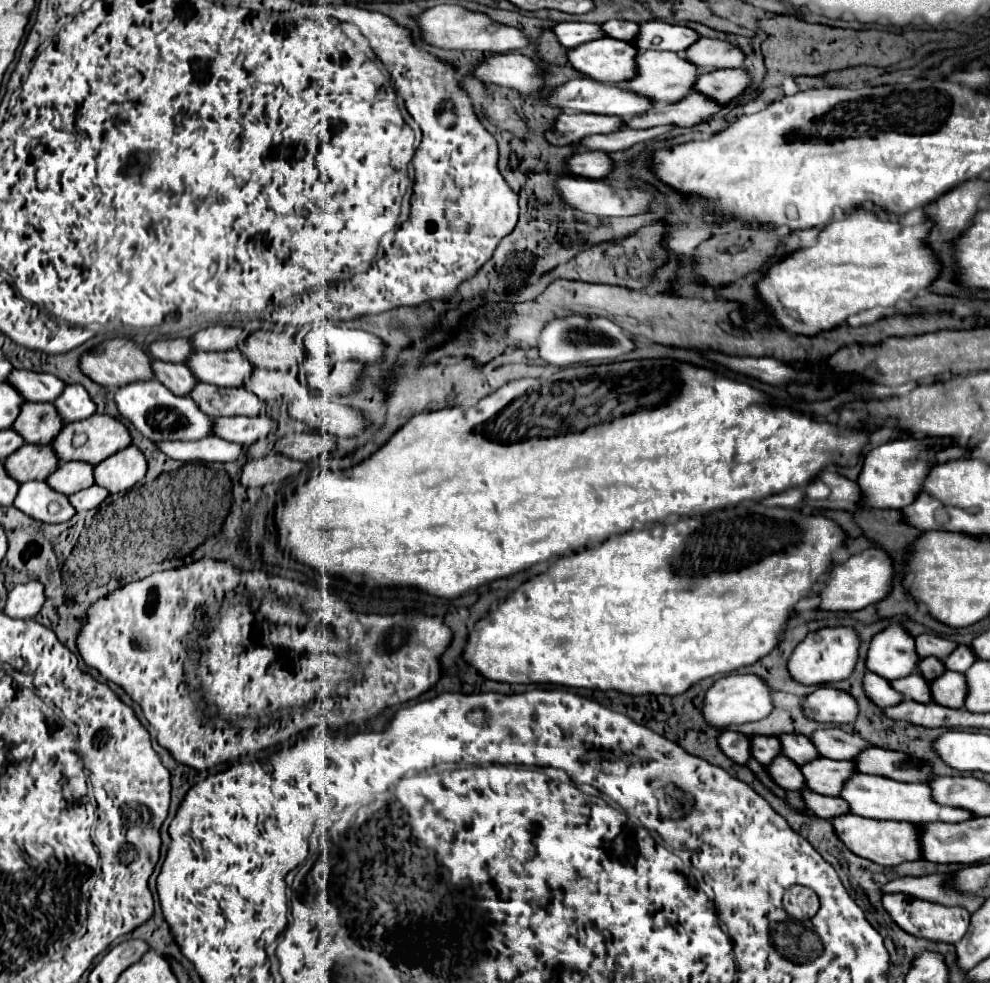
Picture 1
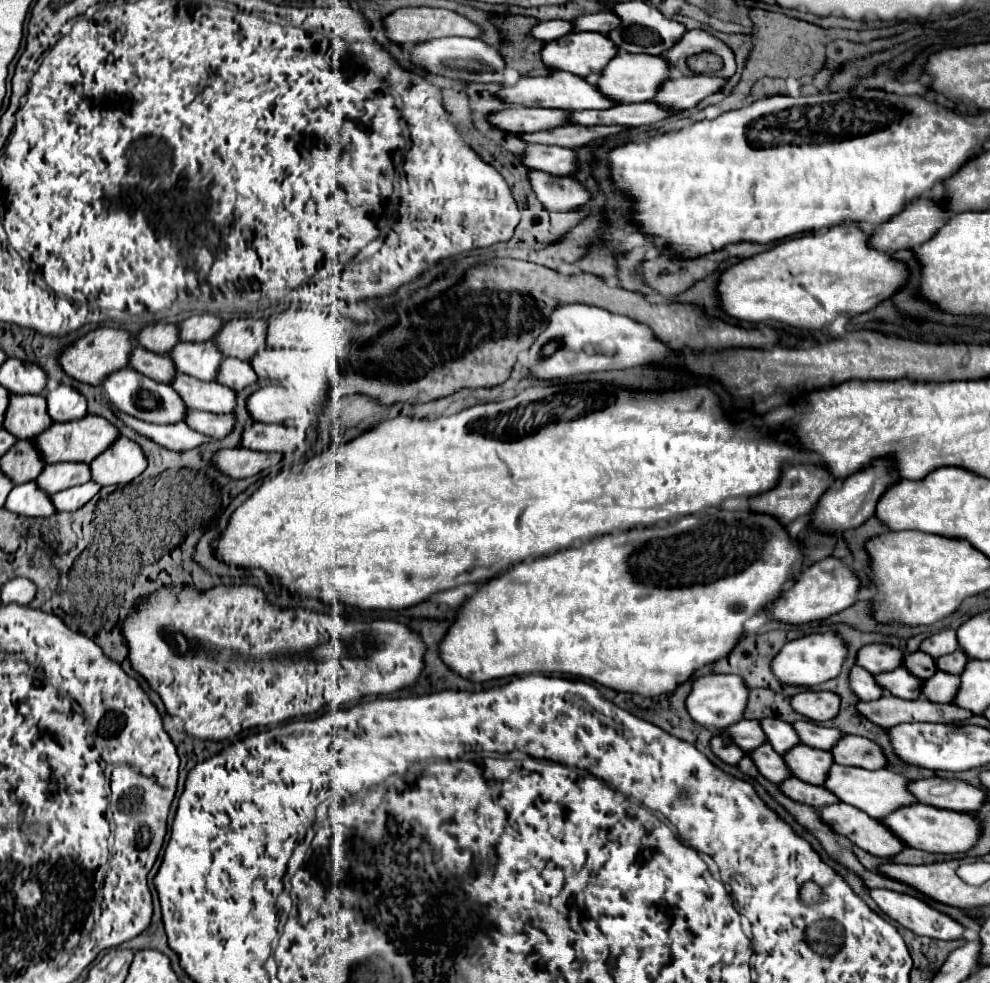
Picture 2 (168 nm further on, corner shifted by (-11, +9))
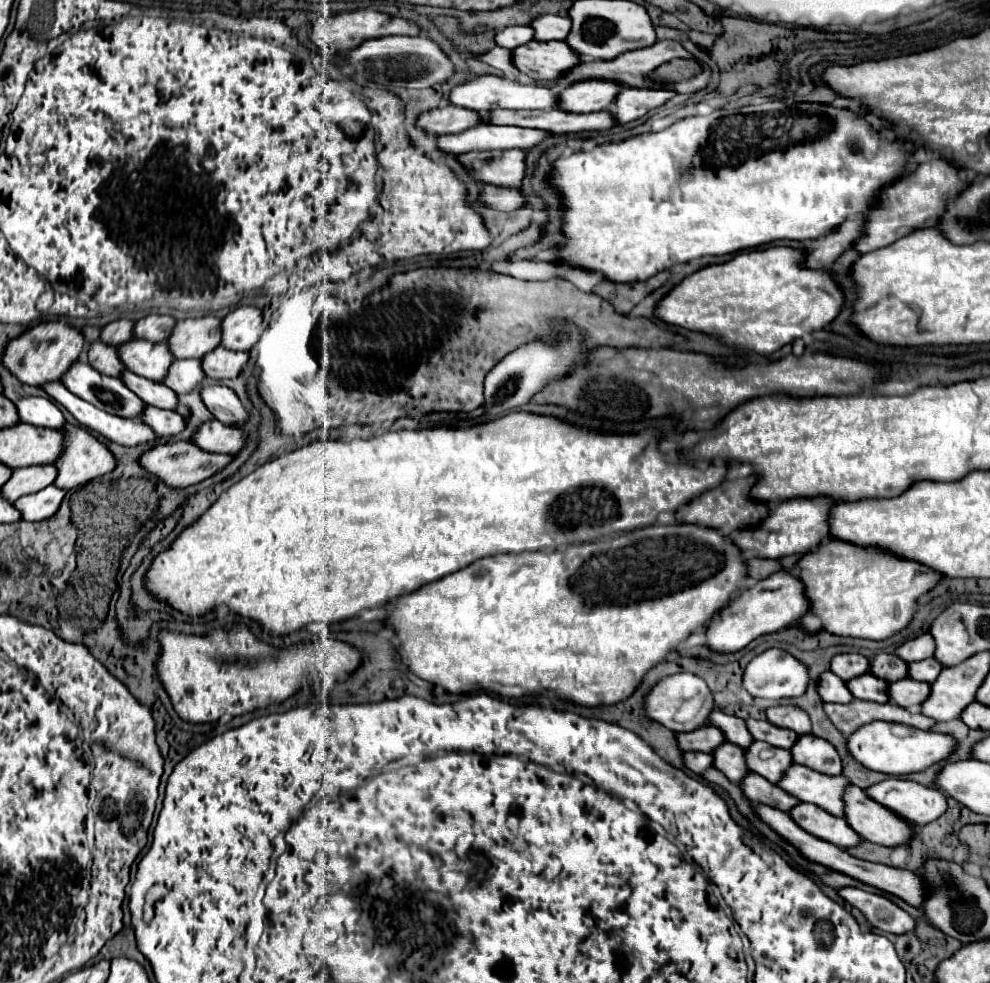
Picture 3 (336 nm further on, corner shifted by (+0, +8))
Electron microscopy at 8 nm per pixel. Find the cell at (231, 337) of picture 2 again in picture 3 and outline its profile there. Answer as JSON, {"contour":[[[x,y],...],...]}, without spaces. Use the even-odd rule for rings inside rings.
{"contour":[[[197,317],[179,319],[171,337],[167,337],[167,347],[175,359],[201,359],[205,353],[221,343],[219,319],[217,317]],[[203,353],[203,355],[191,355]]]}

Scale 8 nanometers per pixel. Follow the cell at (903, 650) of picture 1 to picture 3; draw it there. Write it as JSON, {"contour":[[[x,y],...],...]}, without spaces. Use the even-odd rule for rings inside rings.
{"contour":[[[845,653],[845,655],[835,655],[831,659],[829,669],[835,671],[835,675],[841,677],[843,681],[849,681],[853,677],[865,675],[869,671],[869,661],[859,653]]]}

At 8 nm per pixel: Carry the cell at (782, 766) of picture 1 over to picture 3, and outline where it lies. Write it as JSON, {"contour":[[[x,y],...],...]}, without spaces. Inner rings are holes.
{"contour":[[[723,743],[719,745],[719,749],[711,751],[711,755],[715,755],[715,769],[721,771],[731,783],[739,783],[745,773],[749,771],[745,765],[745,751],[737,745],[729,745]]]}

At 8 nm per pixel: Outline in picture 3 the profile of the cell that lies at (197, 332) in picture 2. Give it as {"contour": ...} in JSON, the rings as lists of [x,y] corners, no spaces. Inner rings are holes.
{"contour":[[[153,313],[153,315],[147,315],[139,321],[135,321],[135,337],[159,343],[159,341],[165,341],[171,335],[173,325],[175,325],[173,317]]]}

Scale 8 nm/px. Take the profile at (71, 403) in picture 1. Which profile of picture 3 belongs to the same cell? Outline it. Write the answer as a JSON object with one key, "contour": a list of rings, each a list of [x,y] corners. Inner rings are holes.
{"contour":[[[21,397],[15,401],[15,407],[19,407],[19,419],[35,427],[61,429],[65,423],[63,413],[47,397]]]}

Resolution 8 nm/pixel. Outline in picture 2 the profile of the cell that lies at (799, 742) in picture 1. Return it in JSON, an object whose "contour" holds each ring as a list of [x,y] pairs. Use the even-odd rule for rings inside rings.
{"contour":[[[766,718],[766,720],[760,720],[760,724],[768,736],[768,742],[774,746],[776,752],[786,754],[788,748],[794,748],[800,744],[798,734],[794,732],[794,726],[790,722],[784,722],[778,718]]]}

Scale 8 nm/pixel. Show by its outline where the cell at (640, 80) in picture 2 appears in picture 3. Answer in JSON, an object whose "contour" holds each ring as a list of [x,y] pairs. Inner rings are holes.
{"contour":[[[579,81],[557,93],[559,109],[567,113],[605,111],[615,99],[621,85],[613,81]]]}

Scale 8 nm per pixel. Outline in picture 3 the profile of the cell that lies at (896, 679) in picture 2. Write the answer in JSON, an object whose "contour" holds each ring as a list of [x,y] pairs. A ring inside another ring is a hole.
{"contour":[[[871,673],[859,675],[851,681],[847,681],[847,689],[851,691],[851,695],[855,699],[863,699],[863,701],[879,701],[879,703],[887,703],[889,695],[887,695],[887,681],[873,677]]]}

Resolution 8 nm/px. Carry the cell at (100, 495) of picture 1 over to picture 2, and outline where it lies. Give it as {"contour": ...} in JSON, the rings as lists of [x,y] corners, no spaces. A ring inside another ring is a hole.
{"contour":[[[86,482],[86,484],[52,494],[52,502],[58,508],[58,512],[72,512],[72,510],[78,510],[84,504],[88,504],[100,492],[100,488],[102,488],[100,484]]]}

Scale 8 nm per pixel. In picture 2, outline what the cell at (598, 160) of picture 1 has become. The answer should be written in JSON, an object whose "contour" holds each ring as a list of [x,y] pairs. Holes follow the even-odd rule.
{"contour":[[[530,144],[524,152],[524,164],[532,170],[544,170],[556,176],[572,176],[578,170],[578,156],[570,148]]]}

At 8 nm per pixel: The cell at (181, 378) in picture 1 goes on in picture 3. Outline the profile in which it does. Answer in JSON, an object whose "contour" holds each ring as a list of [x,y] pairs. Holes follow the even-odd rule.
{"contour":[[[101,341],[91,343],[91,347],[87,351],[87,359],[93,369],[97,369],[99,373],[109,375],[109,377],[119,377],[125,371],[123,363],[117,357],[117,351],[111,349],[111,345],[105,345]]]}

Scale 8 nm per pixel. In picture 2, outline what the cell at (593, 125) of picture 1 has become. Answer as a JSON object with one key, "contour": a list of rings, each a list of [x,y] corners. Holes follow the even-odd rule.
{"contour":[[[518,106],[518,108],[508,108],[502,112],[490,114],[490,124],[506,132],[526,134],[526,132],[538,132],[538,130],[552,130],[556,126],[564,126],[572,122],[570,122],[570,112],[564,112],[564,110]]]}

